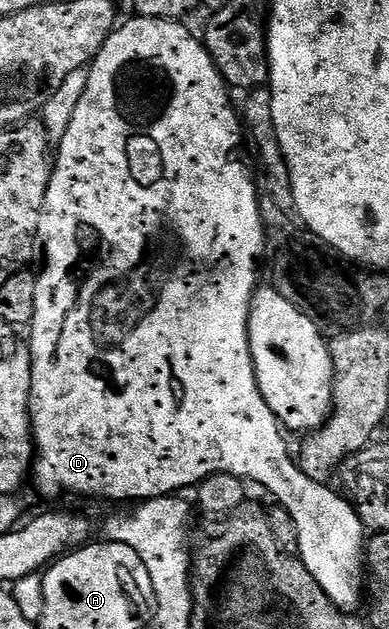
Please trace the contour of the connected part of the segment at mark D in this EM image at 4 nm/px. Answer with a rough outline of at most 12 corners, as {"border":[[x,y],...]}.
{"border":[[181,21],[117,27],[57,143],[33,477],[263,486],[364,602],[358,511],[250,355],[244,122]]}

